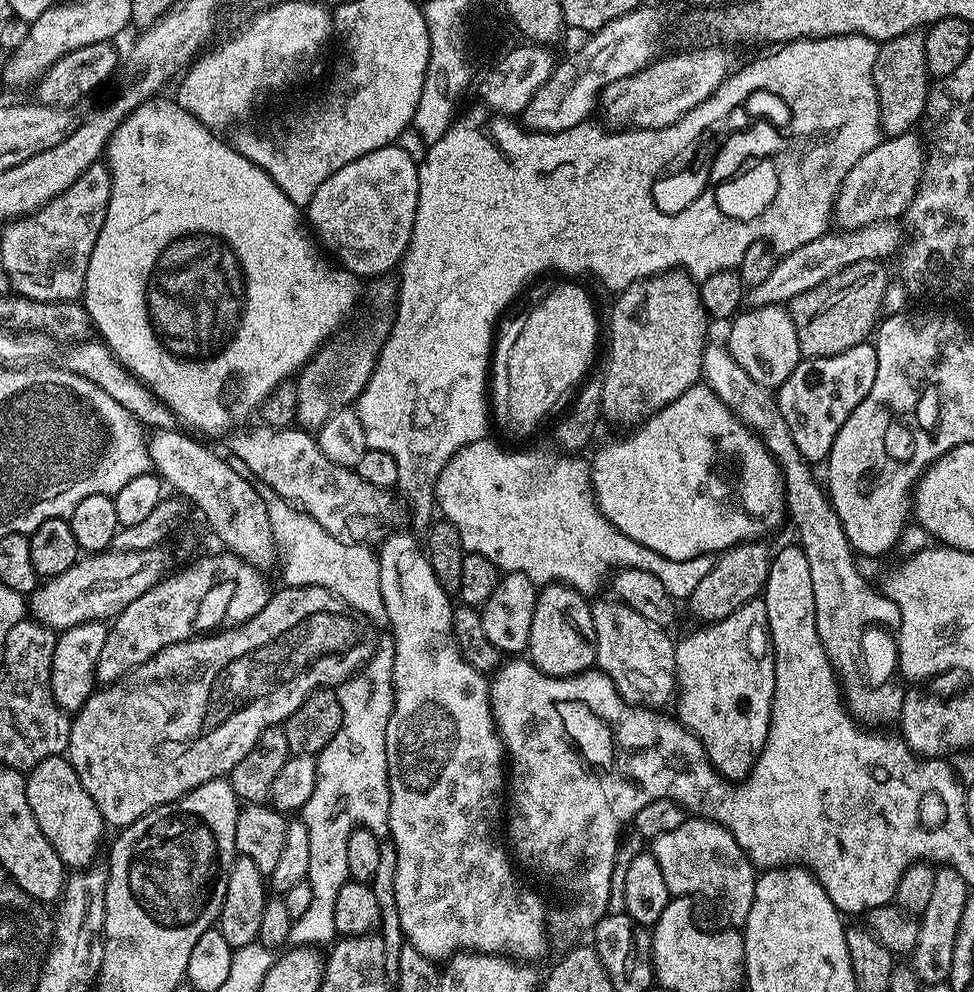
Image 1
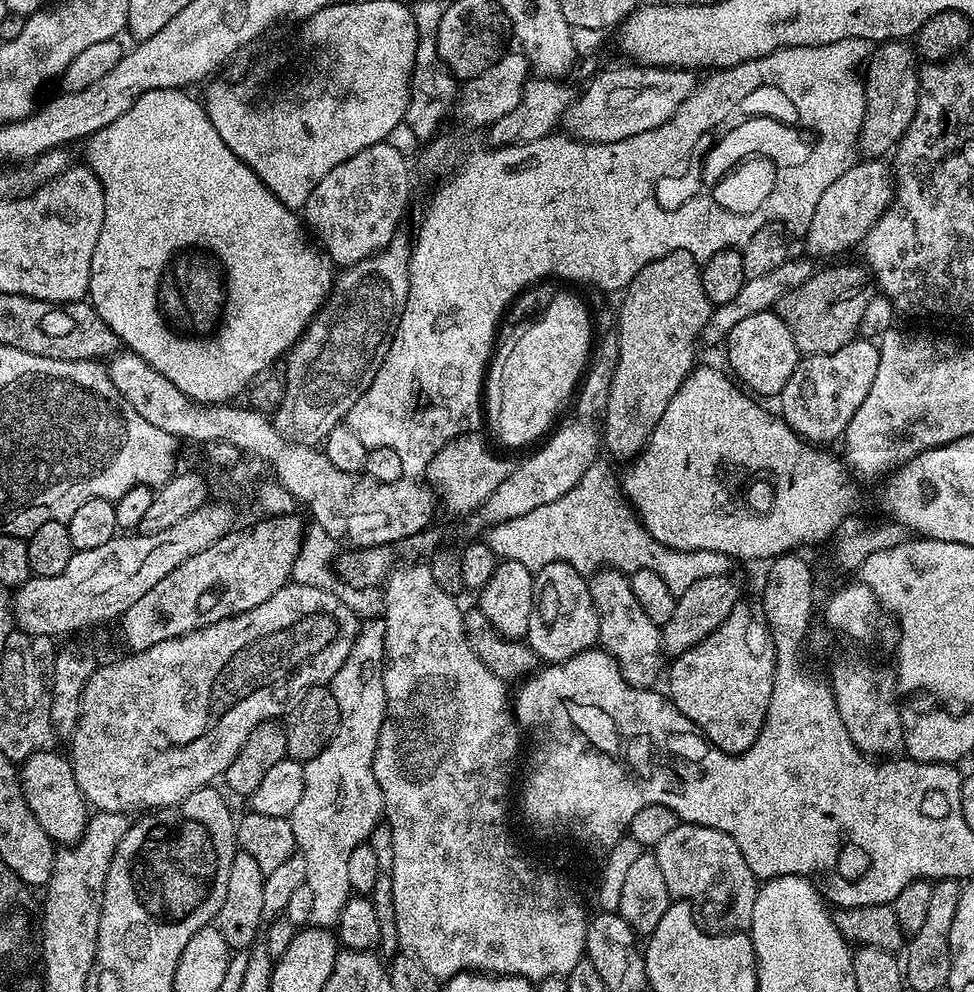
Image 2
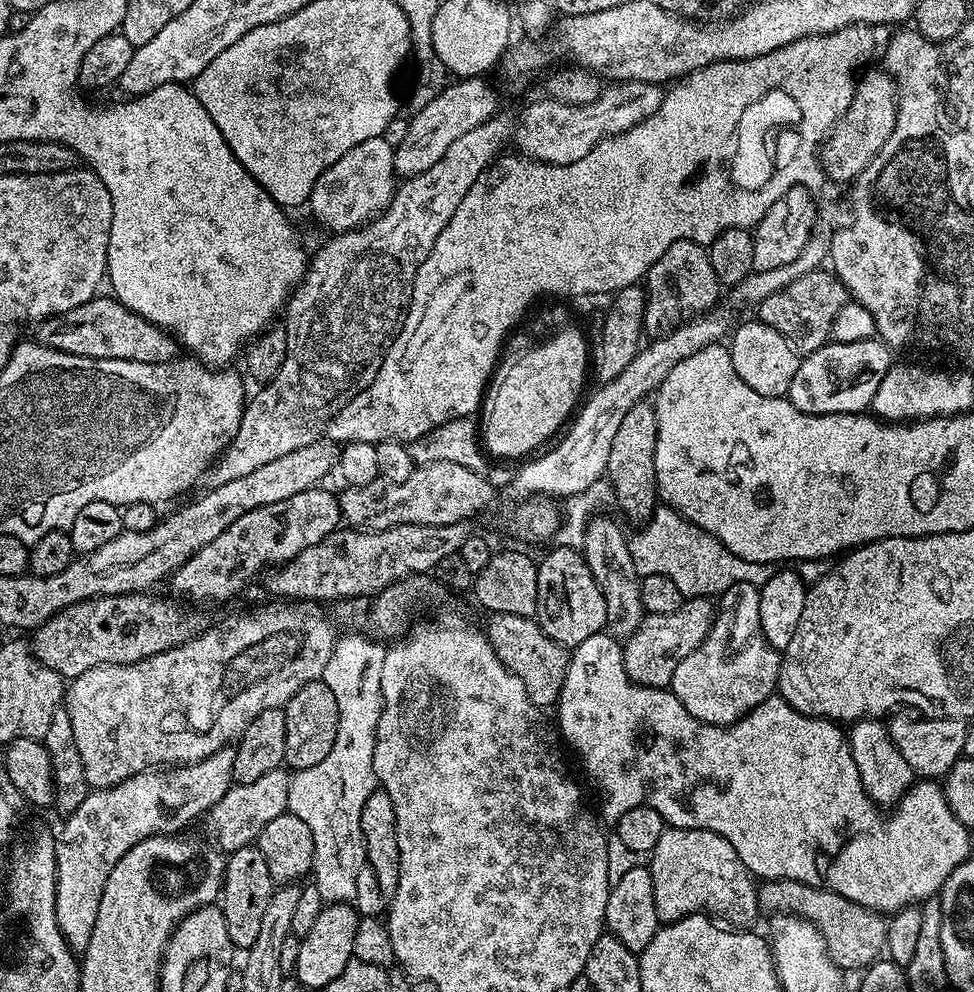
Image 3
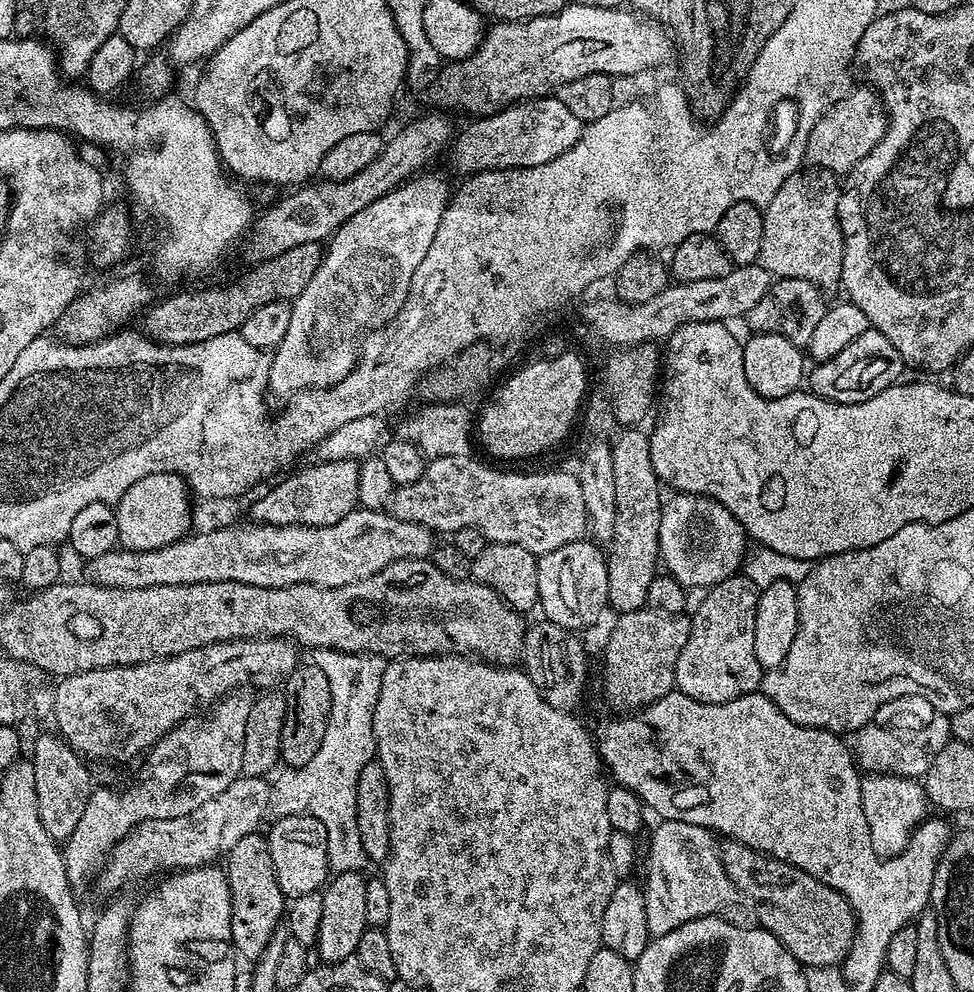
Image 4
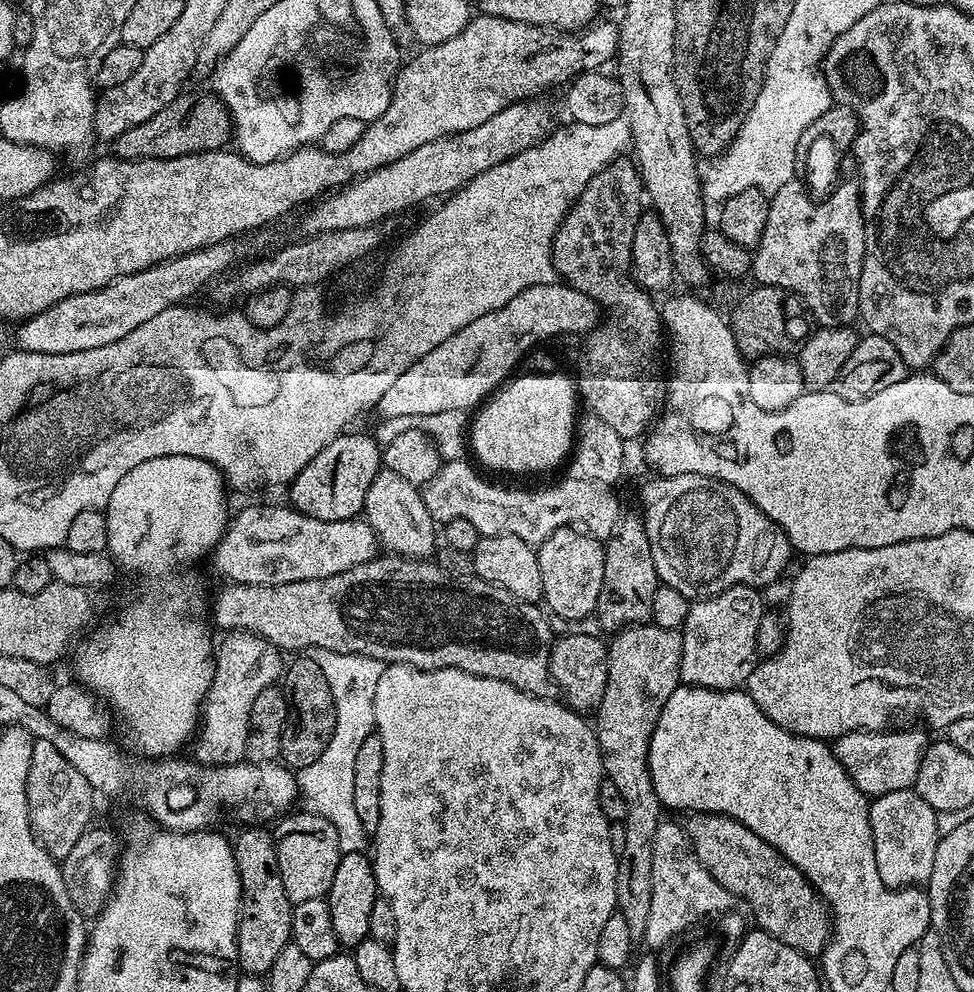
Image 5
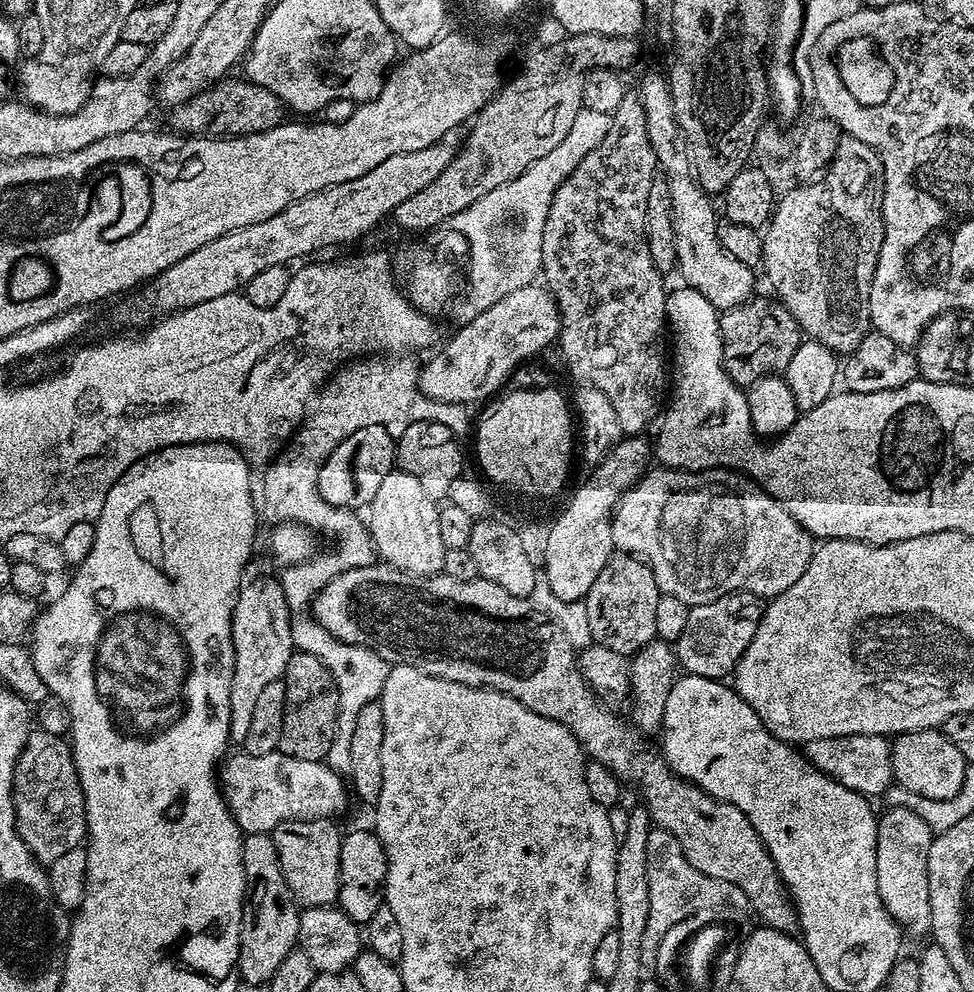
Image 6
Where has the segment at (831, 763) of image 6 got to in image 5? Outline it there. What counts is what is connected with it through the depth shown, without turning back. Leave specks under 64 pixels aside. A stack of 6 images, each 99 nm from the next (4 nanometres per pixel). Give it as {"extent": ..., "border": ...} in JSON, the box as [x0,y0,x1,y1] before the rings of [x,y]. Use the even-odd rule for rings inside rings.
{"extent":[834,732,930,798],"border":[[[851,732],[840,736],[834,742],[834,751],[838,762],[850,774],[850,778],[862,790],[864,795],[875,798],[890,794],[894,790],[912,788],[918,776],[918,766],[924,757],[924,750],[930,740],[920,732]]]}

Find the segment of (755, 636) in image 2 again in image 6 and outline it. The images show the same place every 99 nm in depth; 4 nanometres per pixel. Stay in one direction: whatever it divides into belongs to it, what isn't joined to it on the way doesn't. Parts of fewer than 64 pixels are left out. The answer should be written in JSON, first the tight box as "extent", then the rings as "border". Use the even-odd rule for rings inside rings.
{"extent":[674,591,764,680],"border":[[[742,591],[731,592],[714,602],[691,605],[686,627],[674,642],[679,667],[687,675],[705,676],[711,680],[720,680],[727,672],[729,675],[750,646],[764,610],[761,597]]]}

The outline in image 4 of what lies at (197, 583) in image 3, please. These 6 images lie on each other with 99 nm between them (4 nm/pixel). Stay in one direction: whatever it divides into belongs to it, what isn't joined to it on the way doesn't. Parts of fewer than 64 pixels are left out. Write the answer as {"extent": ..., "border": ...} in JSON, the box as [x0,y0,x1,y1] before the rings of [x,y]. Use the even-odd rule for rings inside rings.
{"extent":[251,460,360,528],"border":[[[325,460],[313,465],[313,468],[298,472],[286,480],[277,479],[265,496],[260,496],[253,502],[251,519],[257,524],[297,524],[310,528],[334,526],[334,522],[342,522],[342,518],[346,518],[346,514],[350,514],[360,503],[359,463],[355,460]]]}

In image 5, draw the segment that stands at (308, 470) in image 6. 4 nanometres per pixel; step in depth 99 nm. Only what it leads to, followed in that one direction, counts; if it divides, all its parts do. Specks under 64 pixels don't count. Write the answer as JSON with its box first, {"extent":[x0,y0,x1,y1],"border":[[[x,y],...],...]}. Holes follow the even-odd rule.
{"extent":[296,648,385,853],"border":[[[313,648],[310,658],[318,662],[326,682],[330,682],[330,694],[334,698],[334,734],[318,757],[318,762],[299,769],[296,784],[299,788],[299,803],[303,811],[312,812],[330,821],[338,834],[341,853],[364,852],[366,833],[358,814],[354,810],[354,761],[358,750],[368,736],[373,735],[376,727],[374,718],[374,694],[378,690],[378,678],[382,678],[385,663],[369,656],[338,654],[334,650]]]}

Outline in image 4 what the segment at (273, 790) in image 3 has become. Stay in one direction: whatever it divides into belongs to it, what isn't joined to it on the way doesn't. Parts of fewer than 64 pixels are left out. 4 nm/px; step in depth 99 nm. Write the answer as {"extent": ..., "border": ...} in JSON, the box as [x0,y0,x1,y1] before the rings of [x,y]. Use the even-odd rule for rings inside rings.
{"extent":[94,776,272,898],"border":[[[239,776],[222,794],[210,798],[210,802],[202,802],[190,814],[182,814],[182,818],[166,818],[165,820],[147,820],[129,830],[115,844],[103,861],[104,869],[94,876],[94,888],[100,896],[112,898],[120,892],[135,876],[148,876],[158,868],[164,870],[187,870],[199,866],[208,866],[216,859],[227,857],[230,850],[246,834],[257,831],[264,816],[269,815],[268,803],[272,785],[262,776]]]}

